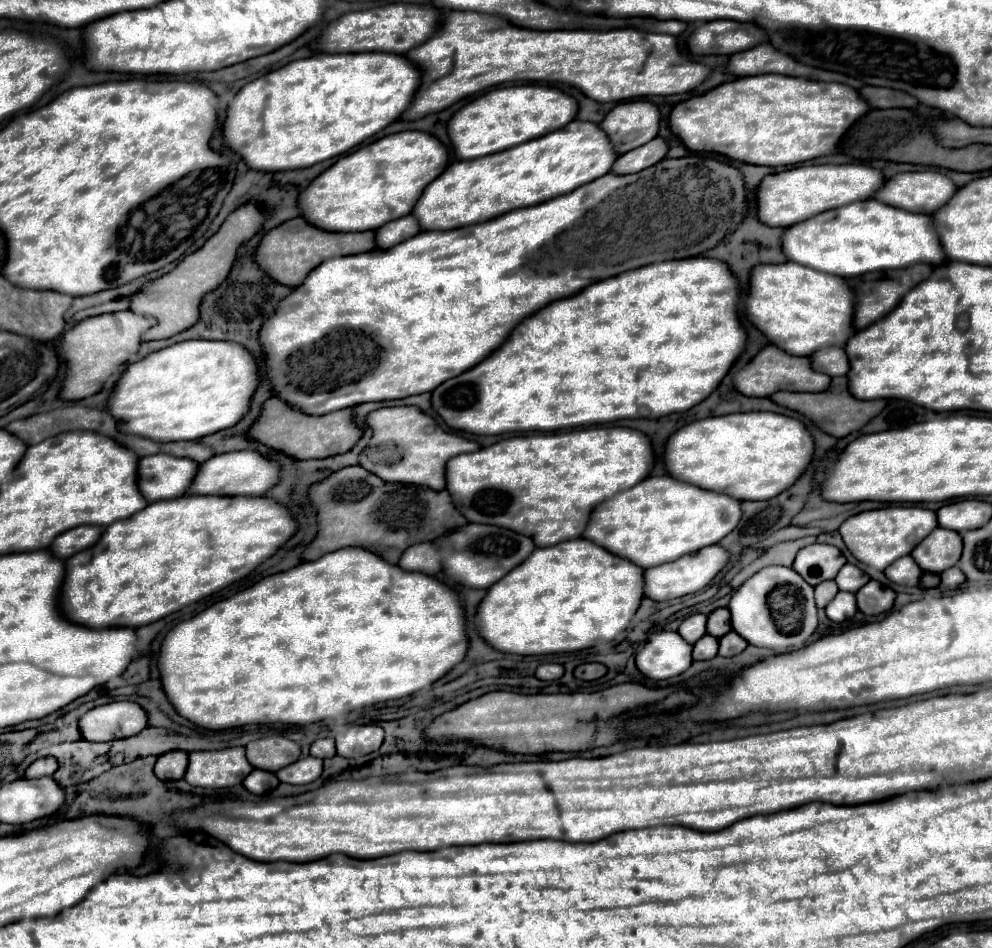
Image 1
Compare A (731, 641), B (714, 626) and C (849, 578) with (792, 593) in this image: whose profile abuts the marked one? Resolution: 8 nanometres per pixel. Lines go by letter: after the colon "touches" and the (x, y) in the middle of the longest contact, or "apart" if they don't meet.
A: touches (742, 636)
B: touches (730, 618)
C: apart

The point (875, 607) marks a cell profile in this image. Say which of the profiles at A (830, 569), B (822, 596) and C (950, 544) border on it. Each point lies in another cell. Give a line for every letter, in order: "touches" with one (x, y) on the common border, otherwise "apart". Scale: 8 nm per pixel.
A: apart
B: apart
C: apart

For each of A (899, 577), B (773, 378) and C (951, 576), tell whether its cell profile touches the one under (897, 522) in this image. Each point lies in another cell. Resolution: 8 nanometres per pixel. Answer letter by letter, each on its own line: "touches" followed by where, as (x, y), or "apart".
A: touches (895, 560)
B: apart
C: apart

